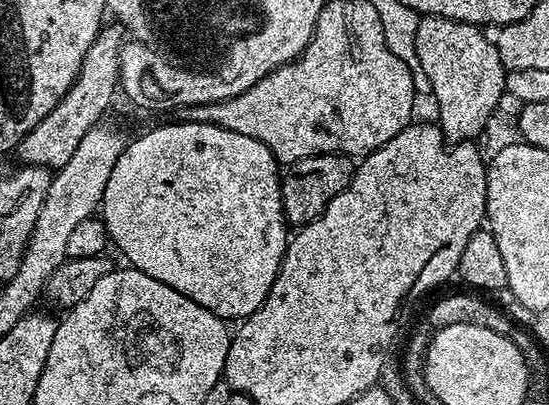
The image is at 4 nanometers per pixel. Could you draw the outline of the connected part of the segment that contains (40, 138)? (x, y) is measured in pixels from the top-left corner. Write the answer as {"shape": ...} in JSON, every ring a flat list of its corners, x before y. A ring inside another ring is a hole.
{"shape":[[107,25,100,30,93,41,85,61,77,73,75,83,61,97,61,101,22,139,17,148,18,162,28,167,58,169,73,157,77,145,85,138,85,133,93,129,104,118,115,99,119,86,119,54,125,42,125,35,118,26]]}

